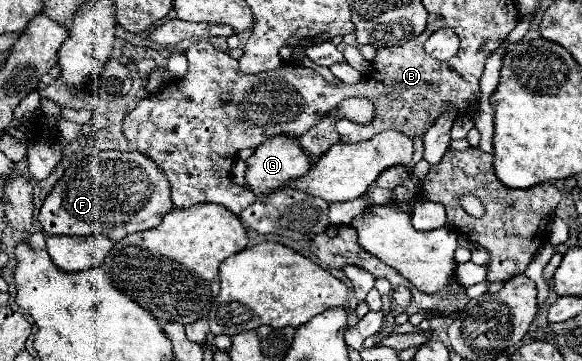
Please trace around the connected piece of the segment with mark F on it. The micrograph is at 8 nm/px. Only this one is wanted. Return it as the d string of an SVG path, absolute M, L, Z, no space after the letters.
M95 151L75 161L43 201L39 223L47 235L103 233L119 241L129 233L147 231L161 223L173 209L165 173L139 151Z

